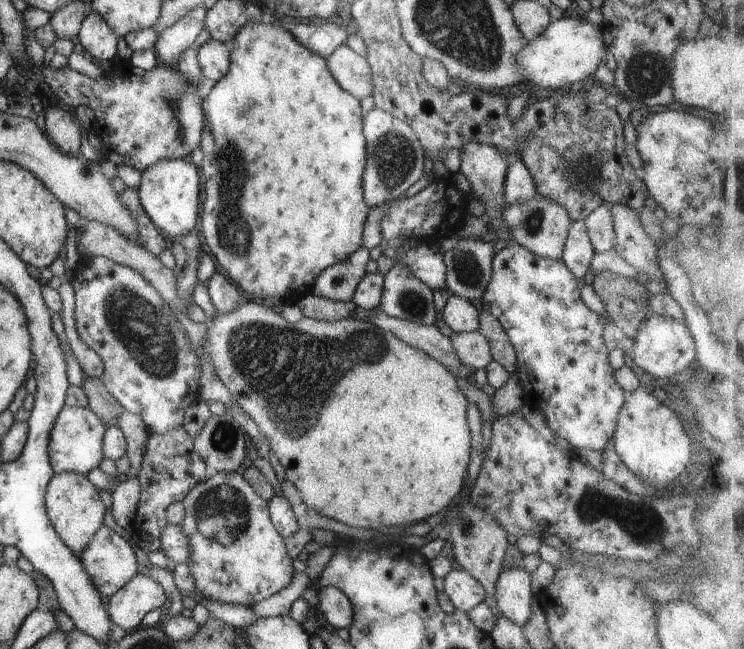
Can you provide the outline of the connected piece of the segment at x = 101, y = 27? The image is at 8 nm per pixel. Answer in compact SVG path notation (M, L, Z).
M92 12L85 16L77 36L86 54L91 57L112 60L117 56L119 38L98 13Z

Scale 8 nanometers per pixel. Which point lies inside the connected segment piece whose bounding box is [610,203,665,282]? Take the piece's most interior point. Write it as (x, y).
(633, 244)

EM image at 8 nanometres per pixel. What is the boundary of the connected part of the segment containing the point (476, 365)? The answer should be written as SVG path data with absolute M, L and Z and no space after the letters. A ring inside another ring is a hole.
M478 331L452 333L451 341L460 360L472 370L478 371L493 360L489 342Z

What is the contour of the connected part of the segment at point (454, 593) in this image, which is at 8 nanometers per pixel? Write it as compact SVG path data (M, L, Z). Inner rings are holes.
M464 569L451 570L444 577L444 590L456 611L467 613L487 596L484 587Z

